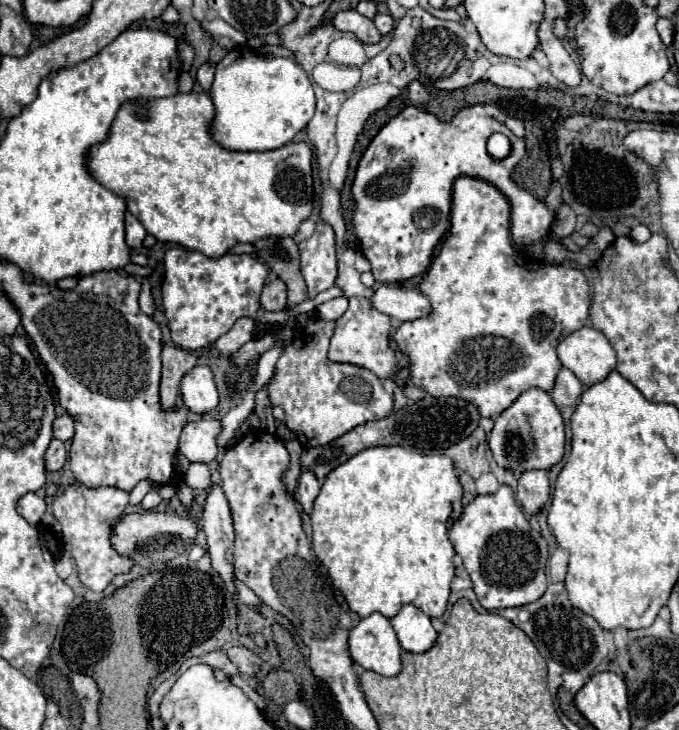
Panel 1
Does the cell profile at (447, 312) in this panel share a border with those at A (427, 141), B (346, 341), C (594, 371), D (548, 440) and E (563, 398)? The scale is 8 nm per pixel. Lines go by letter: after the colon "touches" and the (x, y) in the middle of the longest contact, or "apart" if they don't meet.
A: touches (450, 212)
B: touches (392, 341)
C: touches (562, 338)
D: touches (518, 396)
E: touches (554, 379)

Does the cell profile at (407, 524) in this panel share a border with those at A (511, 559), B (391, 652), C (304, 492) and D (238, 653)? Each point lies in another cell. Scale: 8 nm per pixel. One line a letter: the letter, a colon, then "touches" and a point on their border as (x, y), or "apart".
A: touches (447, 532)
B: touches (377, 611)
C: touches (314, 498)
D: apart

